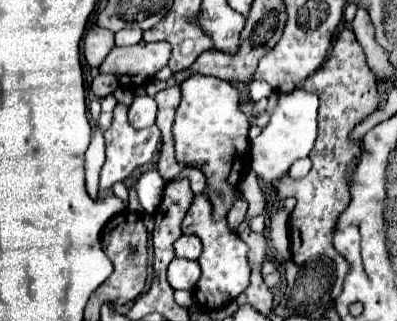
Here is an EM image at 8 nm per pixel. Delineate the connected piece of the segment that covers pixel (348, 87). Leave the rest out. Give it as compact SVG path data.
M342 29L338 33L328 59L316 73L312 73L304 81L304 89L310 89L320 97L318 139L314 143L314 149L310 151L312 169L304 179L292 179L284 175L276 183L276 191L278 191L278 199L286 199L286 197L298 199L290 215L290 251L292 251L294 263L302 265L306 259L318 253L330 257L336 266L336 280L330 296L336 299L342 292L348 263L334 251L332 231L336 227L338 215L348 207L348 201L350 201L348 185L350 185L350 177L360 155L360 141L352 143L348 141L348 135L356 123L360 123L378 107L378 99L380 99L378 89L376 89L376 79L368 69L366 55L352 29Z

